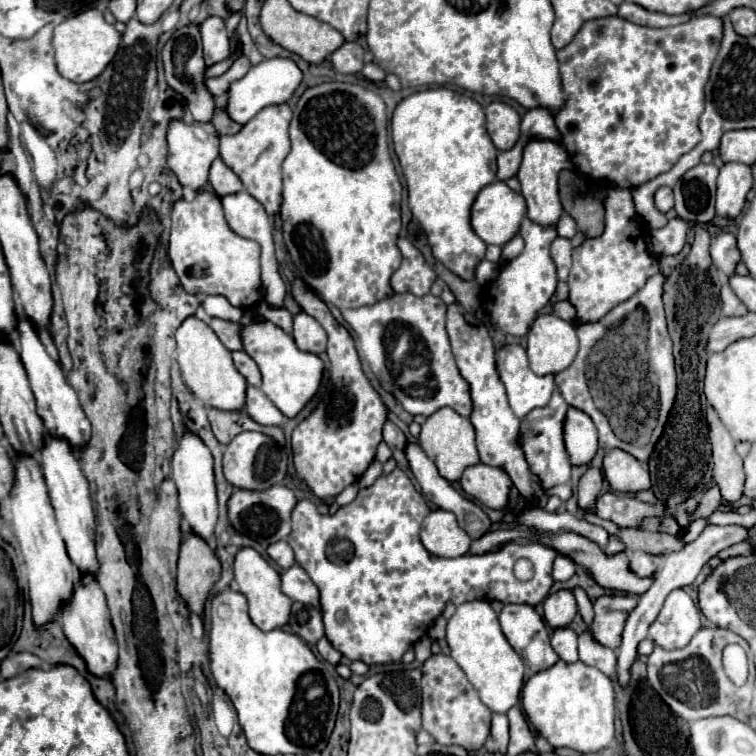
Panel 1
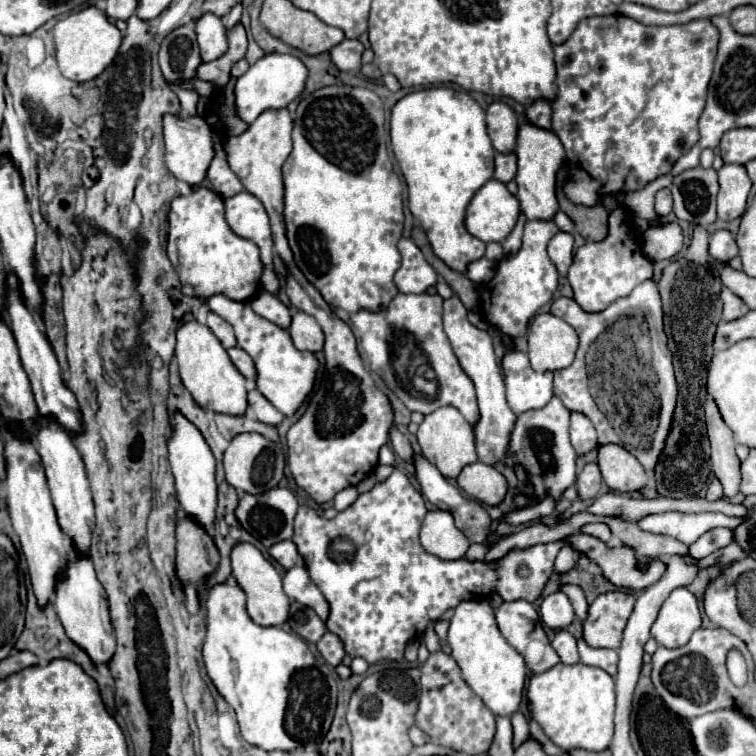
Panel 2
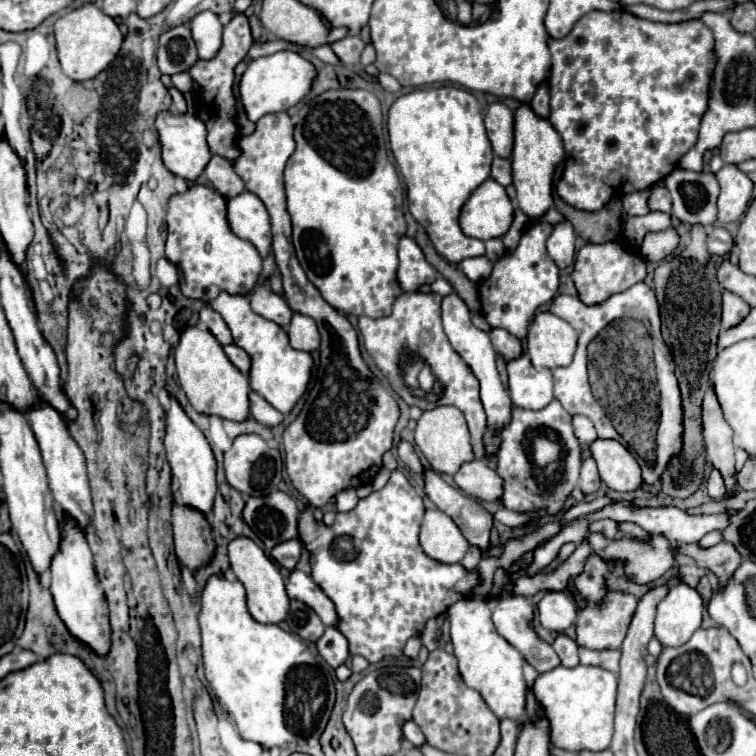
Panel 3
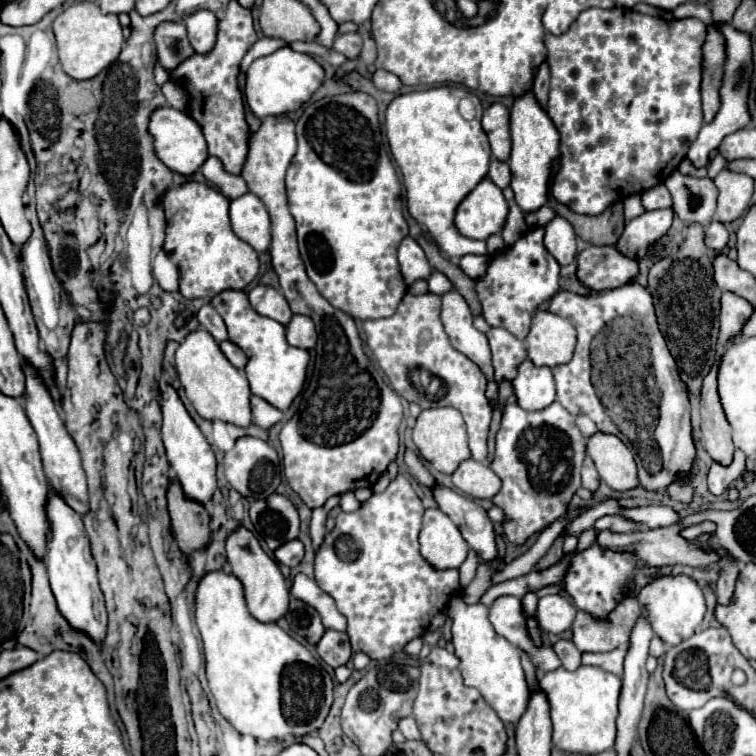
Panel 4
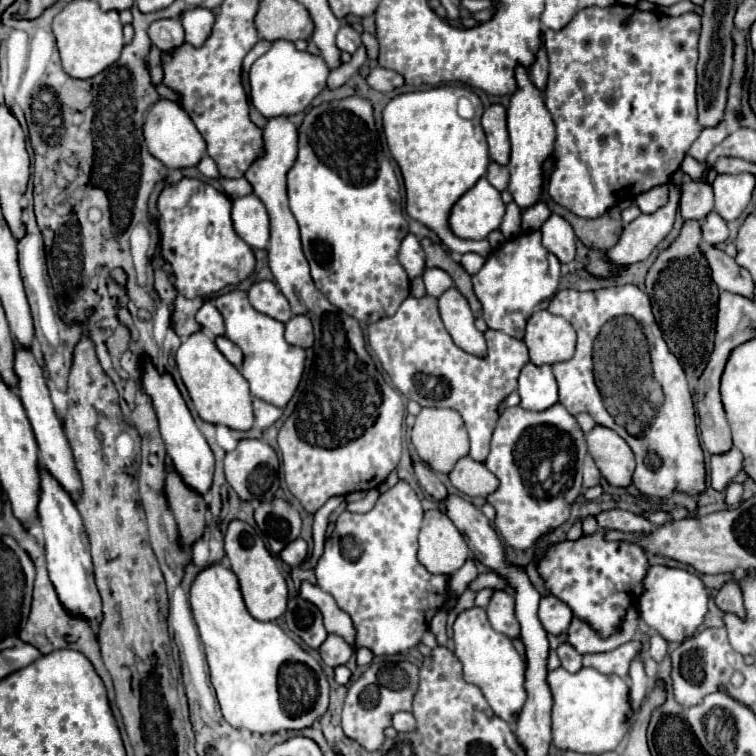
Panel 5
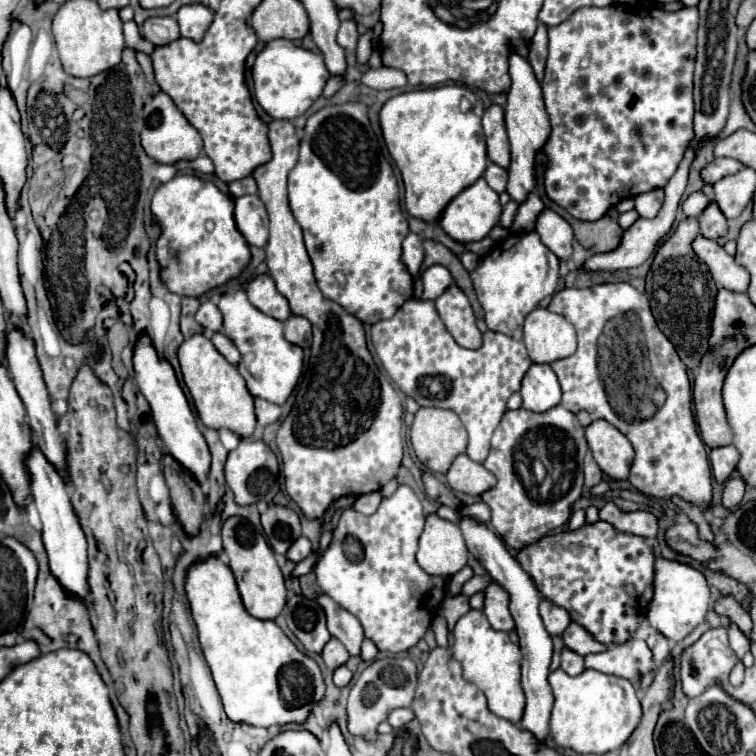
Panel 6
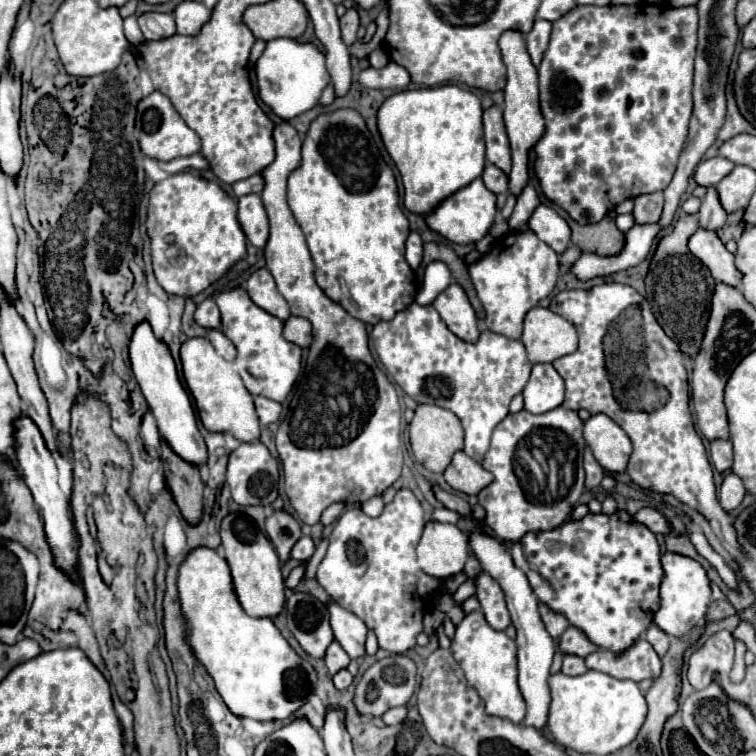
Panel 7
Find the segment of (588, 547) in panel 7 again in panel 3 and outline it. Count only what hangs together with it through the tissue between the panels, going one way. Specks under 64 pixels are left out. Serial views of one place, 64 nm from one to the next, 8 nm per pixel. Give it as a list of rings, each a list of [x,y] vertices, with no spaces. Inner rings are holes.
[[[590,554],[588,560],[584,562],[584,570],[574,578],[574,592],[584,600],[586,604],[594,606],[604,600],[608,594],[608,584],[606,576],[614,568],[622,568],[624,560],[604,560],[596,554]]]

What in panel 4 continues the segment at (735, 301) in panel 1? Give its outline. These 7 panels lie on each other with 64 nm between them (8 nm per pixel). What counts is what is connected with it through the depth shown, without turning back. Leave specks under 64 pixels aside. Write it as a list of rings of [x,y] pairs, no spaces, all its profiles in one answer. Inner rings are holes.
[[[724,292],[722,306],[720,306],[718,344],[726,346],[732,340],[736,340],[740,336],[740,328],[744,328],[744,324],[748,322],[748,316],[752,316],[752,312],[754,312],[754,306],[748,304],[748,300],[744,300],[732,292]]]

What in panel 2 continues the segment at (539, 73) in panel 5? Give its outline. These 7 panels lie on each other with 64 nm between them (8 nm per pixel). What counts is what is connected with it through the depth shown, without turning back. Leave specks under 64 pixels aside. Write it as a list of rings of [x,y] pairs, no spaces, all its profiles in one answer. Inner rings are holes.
[[[538,98],[534,104],[526,108],[526,118],[540,128],[550,128],[550,118],[552,118],[550,102],[546,98]]]

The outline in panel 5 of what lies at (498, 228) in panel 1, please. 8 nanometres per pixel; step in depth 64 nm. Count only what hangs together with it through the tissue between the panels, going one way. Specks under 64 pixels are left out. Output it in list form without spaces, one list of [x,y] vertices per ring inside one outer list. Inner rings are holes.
[[[482,176],[452,206],[448,226],[458,238],[484,240],[492,230],[500,228],[504,210],[500,192]]]

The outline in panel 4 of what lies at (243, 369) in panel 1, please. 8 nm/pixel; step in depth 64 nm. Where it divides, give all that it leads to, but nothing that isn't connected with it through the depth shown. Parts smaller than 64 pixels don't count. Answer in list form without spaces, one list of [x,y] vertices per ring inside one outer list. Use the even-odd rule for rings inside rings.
[[[230,340],[220,342],[220,350],[224,352],[224,356],[226,356],[238,370],[242,370],[242,368],[246,366],[246,354],[244,354],[236,344],[232,344]]]

